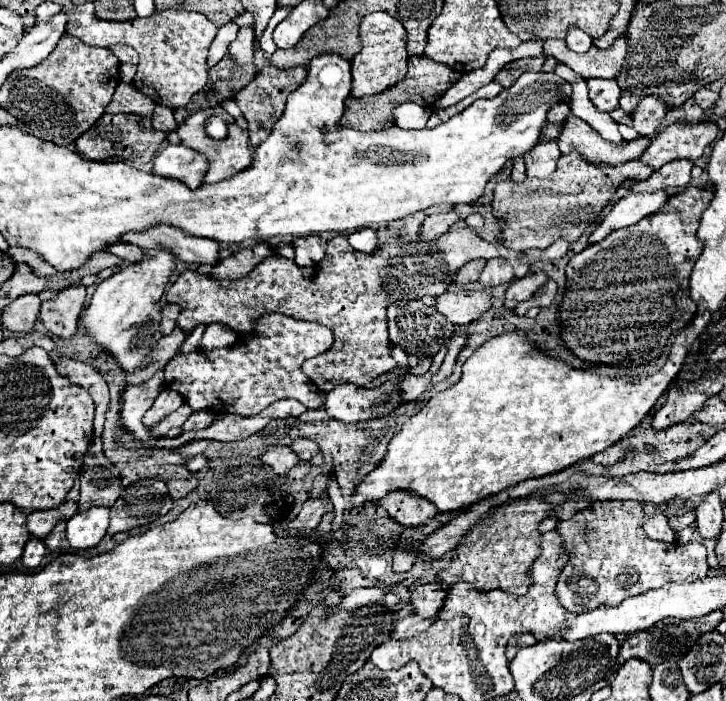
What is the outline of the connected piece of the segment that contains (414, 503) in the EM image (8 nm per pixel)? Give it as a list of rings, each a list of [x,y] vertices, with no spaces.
[[[393,491],[385,499],[381,499],[379,505],[389,513],[391,519],[395,519],[403,527],[421,527],[427,523],[427,519],[437,515],[433,503],[421,497],[411,497],[411,493]]]

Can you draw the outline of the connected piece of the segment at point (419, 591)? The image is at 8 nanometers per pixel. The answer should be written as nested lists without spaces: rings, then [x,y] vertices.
[[[427,583],[413,591],[411,605],[415,607],[417,615],[437,615],[441,611],[441,605],[447,597],[447,591],[441,583]]]

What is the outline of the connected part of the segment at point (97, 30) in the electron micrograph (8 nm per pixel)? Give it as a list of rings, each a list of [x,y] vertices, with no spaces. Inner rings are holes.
[[[85,3],[69,11],[67,33],[91,47],[111,47],[115,43],[131,45],[139,53],[133,85],[155,103],[179,109],[207,83],[207,51],[217,35],[217,27],[205,15],[191,11],[161,11],[125,23],[101,21],[93,11],[93,3]]]

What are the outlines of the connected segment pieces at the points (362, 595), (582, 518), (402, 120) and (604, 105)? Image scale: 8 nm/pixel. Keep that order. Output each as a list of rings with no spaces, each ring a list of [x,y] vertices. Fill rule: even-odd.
[[[359,587],[359,589],[353,589],[343,599],[343,603],[339,607],[341,609],[347,609],[347,611],[353,611],[353,609],[363,607],[363,605],[379,603],[379,601],[383,601],[383,597],[385,597],[385,591],[379,589],[379,587]]]
[[[597,501],[571,519],[559,521],[557,533],[573,551],[557,583],[557,597],[569,613],[585,613],[601,605],[615,607],[625,597],[641,595],[671,581],[689,583],[707,577],[709,565],[703,543],[665,545],[653,541],[643,531],[643,519],[639,501]]]
[[[401,103],[393,109],[393,123],[401,129],[425,129],[431,117],[431,109],[417,103]]]
[[[589,79],[589,99],[599,111],[613,111],[619,107],[621,89],[617,81],[601,81],[601,79]]]

